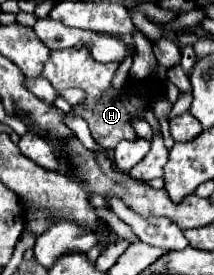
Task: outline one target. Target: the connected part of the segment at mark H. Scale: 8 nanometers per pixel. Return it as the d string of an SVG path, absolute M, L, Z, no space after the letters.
M68 47L68 49L52 51L50 59L44 63L44 71L42 71L42 77L48 79L56 91L62 91L68 87L78 87L86 93L84 101L78 103L72 111L88 123L94 141L104 151L112 151L116 147L116 143L122 139L138 139L138 135L132 127L132 121L144 119L142 111L130 103L130 87L118 95L108 93L118 67L120 67L120 63L98 63L96 59L92 59L90 49L86 49L86 47L80 47L80 49Z

